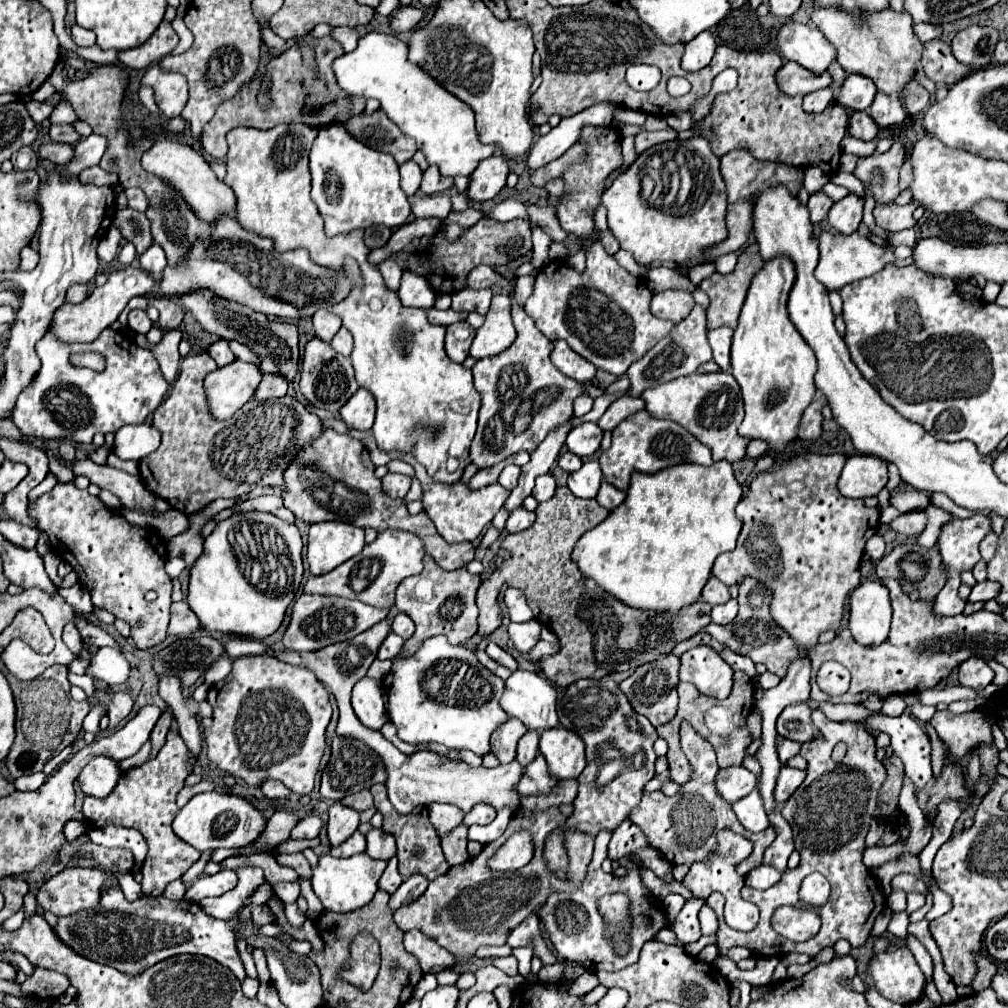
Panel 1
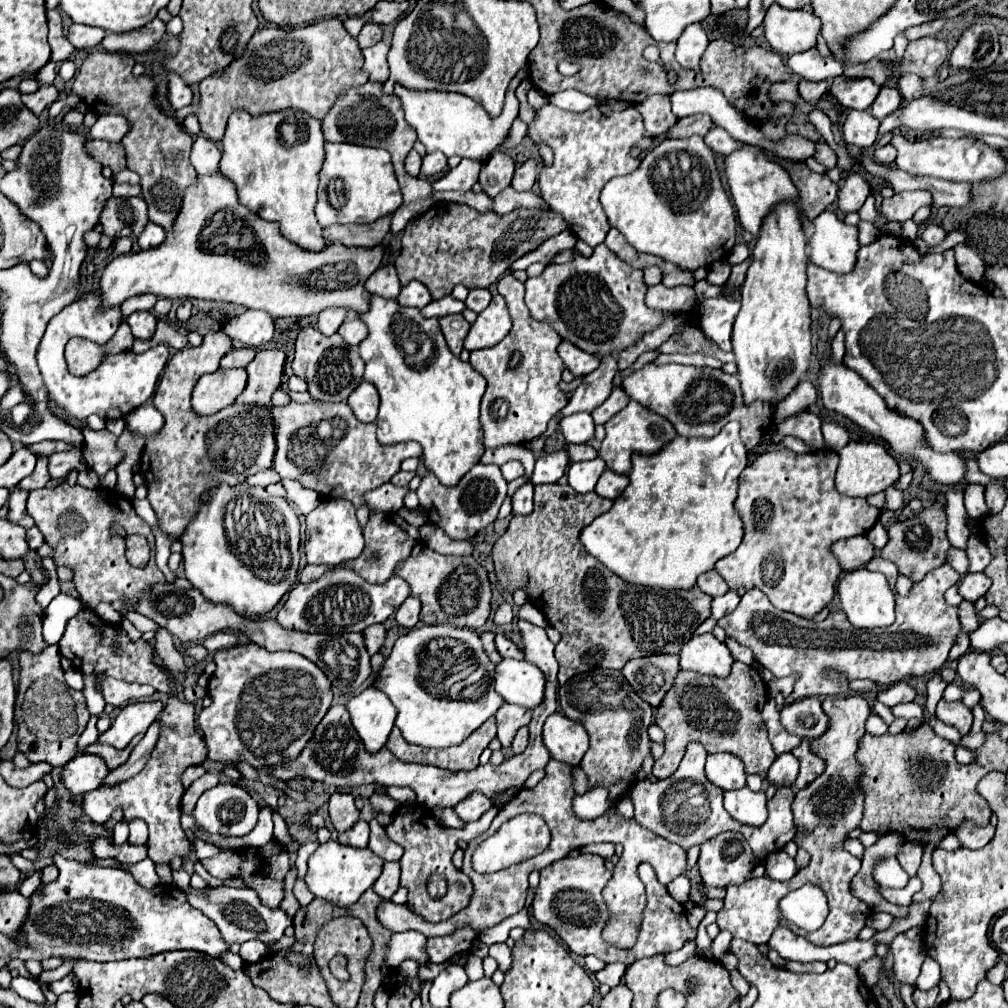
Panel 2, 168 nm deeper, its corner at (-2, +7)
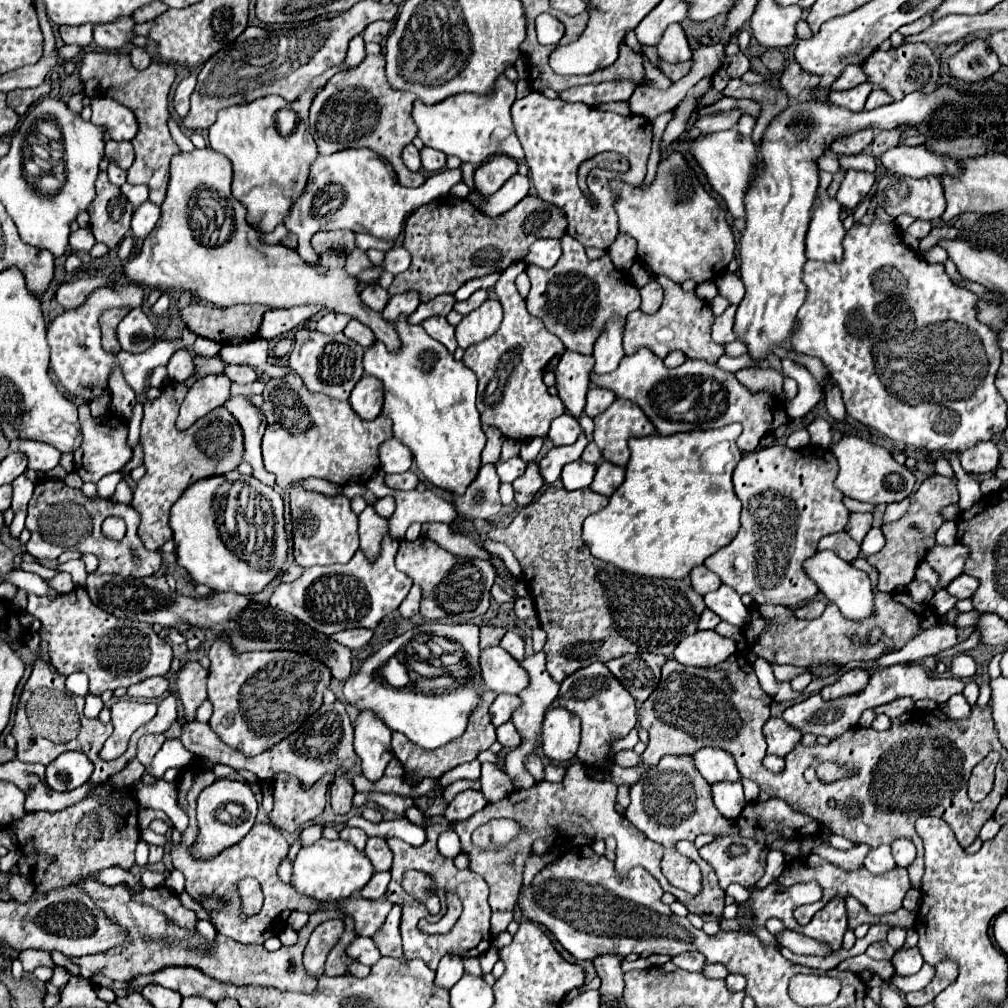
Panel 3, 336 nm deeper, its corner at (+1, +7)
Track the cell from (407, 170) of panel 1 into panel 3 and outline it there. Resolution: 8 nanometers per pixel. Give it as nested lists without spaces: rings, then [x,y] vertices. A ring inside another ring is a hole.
[[[409,144],[409,146],[403,150],[403,162],[405,162],[405,166],[407,166],[409,170],[413,170],[413,172],[421,170],[421,158],[419,158],[419,150],[417,150],[413,144]]]

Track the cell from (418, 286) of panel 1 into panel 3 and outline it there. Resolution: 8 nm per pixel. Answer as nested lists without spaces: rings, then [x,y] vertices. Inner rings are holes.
[[[403,292],[397,296],[391,296],[391,300],[387,302],[385,310],[383,310],[383,318],[389,322],[395,322],[395,318],[399,314],[411,314],[417,310],[417,306],[421,304],[419,294],[417,292]]]

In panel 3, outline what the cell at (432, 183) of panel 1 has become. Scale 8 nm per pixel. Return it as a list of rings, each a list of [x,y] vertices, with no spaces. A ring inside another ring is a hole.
[[[423,148],[421,150],[421,164],[423,164],[425,172],[441,170],[445,166],[445,160],[447,160],[447,156],[439,150],[433,150],[433,148]]]

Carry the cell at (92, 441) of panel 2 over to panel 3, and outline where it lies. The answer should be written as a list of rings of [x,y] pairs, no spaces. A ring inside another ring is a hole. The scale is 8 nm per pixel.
[[[87,404],[79,406],[79,424],[83,432],[83,444],[75,454],[75,472],[83,482],[99,482],[105,474],[119,472],[131,460],[131,448],[127,446],[127,426],[101,426],[101,418],[89,414]]]

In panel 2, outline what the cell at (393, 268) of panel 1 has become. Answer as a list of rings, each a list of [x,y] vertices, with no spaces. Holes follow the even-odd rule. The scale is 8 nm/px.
[[[386,264],[386,266],[378,268],[368,278],[366,292],[376,294],[376,296],[384,296],[384,298],[396,298],[400,292],[400,282],[398,282],[398,274],[396,274],[394,266]]]

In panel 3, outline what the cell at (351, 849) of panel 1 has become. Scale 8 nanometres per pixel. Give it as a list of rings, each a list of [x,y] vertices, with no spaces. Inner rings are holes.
[[[345,826],[345,828],[339,832],[339,838],[345,840],[345,842],[351,842],[357,850],[363,850],[363,848],[365,848],[367,834],[365,834],[361,828],[349,828],[349,826]]]

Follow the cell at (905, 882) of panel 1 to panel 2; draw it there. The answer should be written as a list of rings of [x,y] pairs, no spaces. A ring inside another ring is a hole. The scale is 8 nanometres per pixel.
[[[904,842],[904,848],[900,848],[900,852],[896,854],[900,866],[910,874],[910,876],[916,876],[918,872],[918,866],[922,862],[922,844],[916,844],[916,842]]]

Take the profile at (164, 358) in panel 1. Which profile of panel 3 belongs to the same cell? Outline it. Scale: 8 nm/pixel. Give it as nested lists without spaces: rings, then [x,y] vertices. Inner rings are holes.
[[[180,349],[171,357],[173,365],[167,365],[167,372],[171,380],[187,380],[193,374],[193,359],[188,351]]]

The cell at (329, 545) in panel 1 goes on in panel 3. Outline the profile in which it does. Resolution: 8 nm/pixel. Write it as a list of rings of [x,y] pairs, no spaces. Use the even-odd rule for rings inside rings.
[[[295,490],[291,492],[291,516],[293,516],[293,556],[299,566],[311,568],[319,564],[337,562],[345,564],[349,558],[353,558],[353,552],[357,552],[359,520],[343,494],[323,496],[317,492]]]

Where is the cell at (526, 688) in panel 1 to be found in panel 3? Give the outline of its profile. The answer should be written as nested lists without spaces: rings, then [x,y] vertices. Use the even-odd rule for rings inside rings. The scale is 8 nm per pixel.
[[[501,646],[481,652],[481,674],[485,688],[497,694],[519,696],[529,686],[529,674],[525,668]]]

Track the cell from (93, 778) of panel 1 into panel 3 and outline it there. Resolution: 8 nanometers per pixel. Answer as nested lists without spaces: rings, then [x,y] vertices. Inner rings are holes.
[[[63,752],[47,766],[47,784],[57,792],[83,786],[93,774],[93,762],[83,752]]]

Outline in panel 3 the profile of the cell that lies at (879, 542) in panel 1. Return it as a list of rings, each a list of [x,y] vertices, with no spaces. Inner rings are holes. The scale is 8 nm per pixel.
[[[871,528],[861,542],[861,552],[863,556],[871,556],[871,554],[877,554],[883,546],[885,546],[885,536],[881,528]]]

